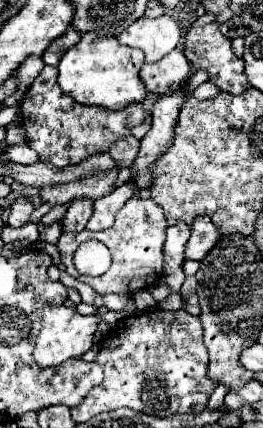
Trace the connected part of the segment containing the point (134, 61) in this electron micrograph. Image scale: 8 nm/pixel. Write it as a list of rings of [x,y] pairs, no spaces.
[[[93,32],[81,34],[81,40],[69,48],[59,62],[57,82],[63,92],[71,94],[79,104],[105,106],[119,110],[127,102],[139,102],[145,98],[147,90],[139,80],[139,70],[143,66],[143,52],[117,42],[113,36],[97,36]]]

